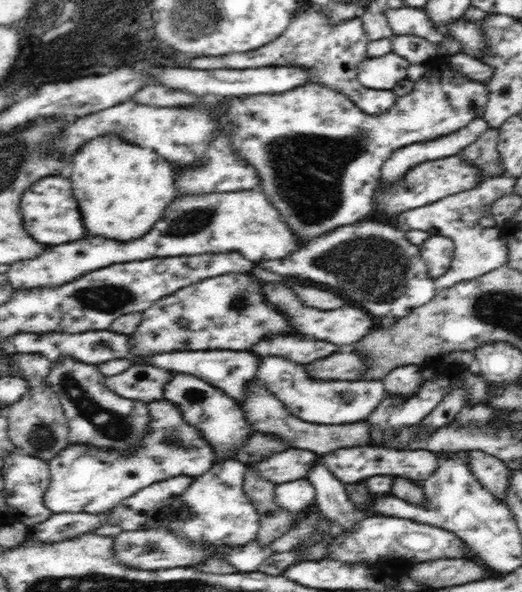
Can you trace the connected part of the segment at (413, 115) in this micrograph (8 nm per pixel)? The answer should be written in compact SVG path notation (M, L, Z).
M452 69L449 72L440 74L440 76L422 75L414 82L414 88L410 94L398 97L396 104L394 104L391 109L379 115L366 114L343 94L323 84L314 84L312 82L278 94L252 94L252 96L230 98L232 105L226 110L223 116L223 122L231 122L231 124L235 126L231 132L231 142L233 142L232 146L233 150L235 150L235 154L243 158L246 164L253 166L253 169L257 172L258 178L260 179L258 188L266 195L266 198L269 199L272 206L282 215L282 222L288 225L290 232L298 238L298 242L304 242L310 241L312 238L316 238L316 236L328 234L328 232L332 232L334 228L340 228L340 226L348 226L348 224L366 220L368 214L372 212L375 192L379 186L378 178L380 178L382 164L390 158L390 154L392 154L394 150L402 148L402 146L408 146L414 144L414 142L428 142L428 140L434 140L434 138L440 138L440 136L446 136L452 134L452 132L456 132L456 130L460 130L460 128L464 128L469 122L483 116L487 98L488 93L485 84L482 82L474 82L465 76L461 76L458 71Z

